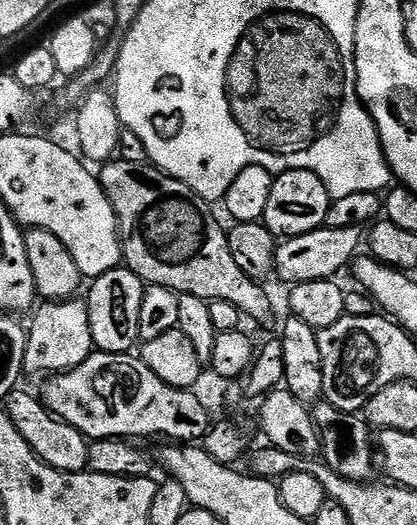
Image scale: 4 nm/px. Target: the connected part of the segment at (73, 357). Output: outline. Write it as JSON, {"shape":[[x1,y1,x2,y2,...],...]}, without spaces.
{"shape":[[84,300,45,301,36,306,32,317,33,322,28,322,27,325,29,338,25,356,26,374,65,373,69,369,79,367,79,363,83,363,95,352,95,346,91,339,89,307]]}

